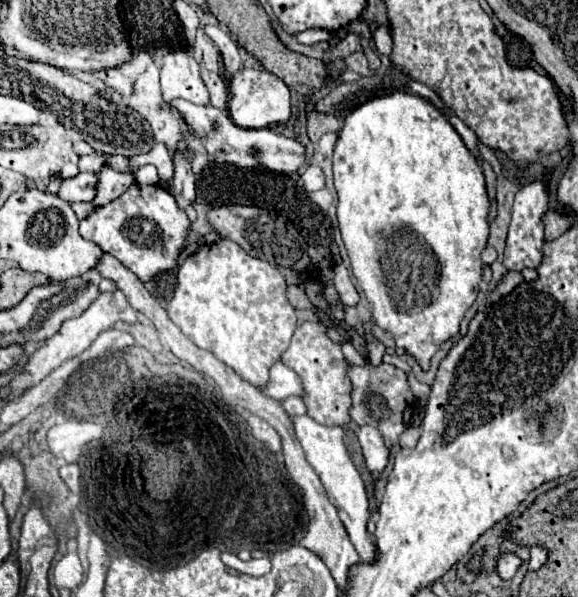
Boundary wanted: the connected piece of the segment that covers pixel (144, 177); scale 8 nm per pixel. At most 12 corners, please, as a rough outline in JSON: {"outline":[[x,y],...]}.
{"outline":[[153,164],[137,170],[137,182],[141,186],[157,184],[159,176]]}

